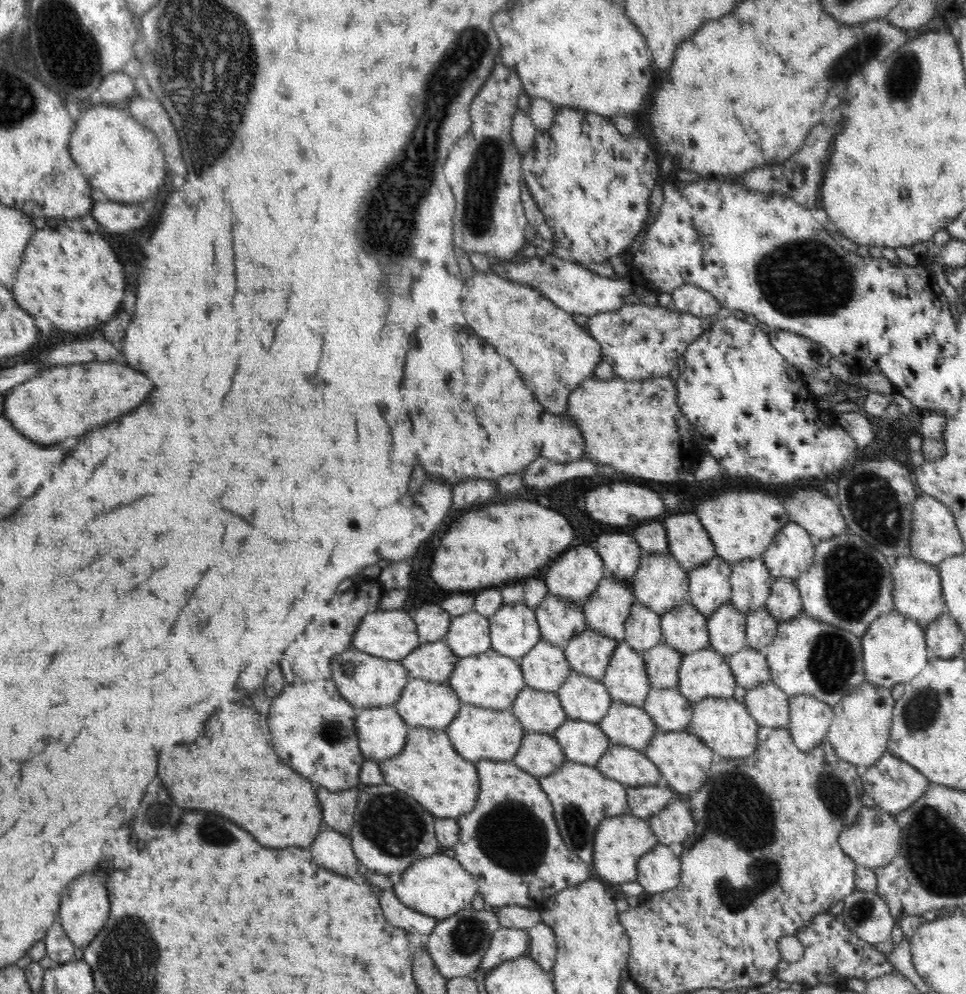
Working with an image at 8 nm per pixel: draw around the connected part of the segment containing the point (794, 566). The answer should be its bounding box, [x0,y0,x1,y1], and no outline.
[763,521,816,579]

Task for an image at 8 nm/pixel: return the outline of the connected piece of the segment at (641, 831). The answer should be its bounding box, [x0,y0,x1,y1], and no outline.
[592,812,659,887]

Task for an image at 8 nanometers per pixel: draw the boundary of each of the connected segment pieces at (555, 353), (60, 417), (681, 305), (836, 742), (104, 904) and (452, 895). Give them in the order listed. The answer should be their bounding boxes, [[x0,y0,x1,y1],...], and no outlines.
[[462,270,603,414],[3,362,154,446],[671,284,720,318],[825,680,894,767],[57,876,108,947],[392,852,479,920]]

